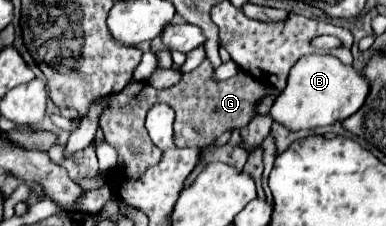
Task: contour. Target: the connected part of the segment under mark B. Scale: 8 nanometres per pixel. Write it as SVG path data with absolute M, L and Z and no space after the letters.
M312 53L300 57L290 69L288 85L280 91L270 107L270 117L290 131L328 127L336 121L344 121L348 115L356 113L368 95L368 83L364 83L362 73L348 65L342 65L332 55Z

